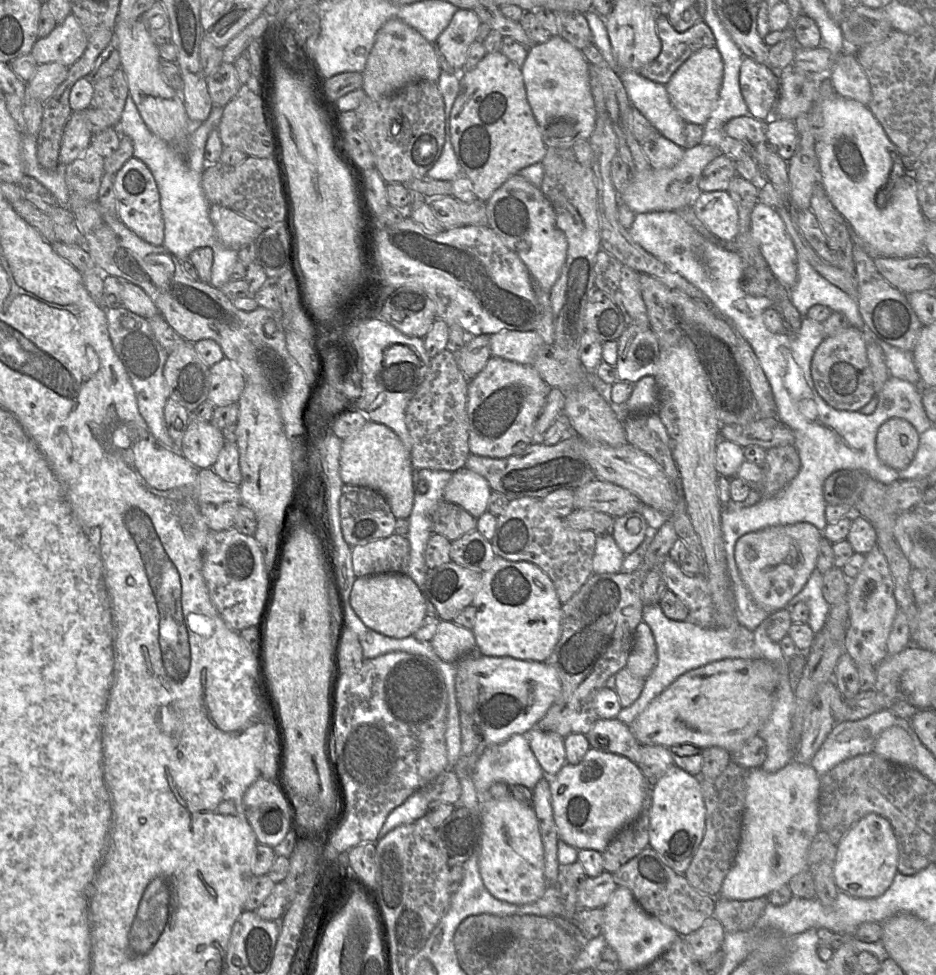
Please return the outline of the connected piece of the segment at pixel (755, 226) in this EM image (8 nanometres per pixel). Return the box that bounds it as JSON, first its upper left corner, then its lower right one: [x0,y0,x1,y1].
[751,201,798,289]

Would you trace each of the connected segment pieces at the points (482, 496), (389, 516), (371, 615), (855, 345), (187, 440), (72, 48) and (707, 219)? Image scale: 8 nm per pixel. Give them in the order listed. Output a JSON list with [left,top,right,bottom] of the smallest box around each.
[[443,467,492,519],[339,485,396,547],[350,573,427,638],[811,326,875,411],[180,420,226,468],[30,13,87,67],[692,191,739,241]]

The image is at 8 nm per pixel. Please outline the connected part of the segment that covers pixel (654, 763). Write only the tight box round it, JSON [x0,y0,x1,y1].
[637,744,675,786]

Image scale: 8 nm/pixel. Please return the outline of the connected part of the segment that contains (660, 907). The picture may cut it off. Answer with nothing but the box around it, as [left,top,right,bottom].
[612,846,716,935]

